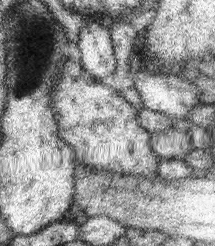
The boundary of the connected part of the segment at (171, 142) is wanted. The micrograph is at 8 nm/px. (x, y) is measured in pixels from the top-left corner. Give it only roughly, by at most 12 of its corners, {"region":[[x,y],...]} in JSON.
{"region":[[171,126],[152,135],[162,160],[184,160],[197,147],[188,131]]}

